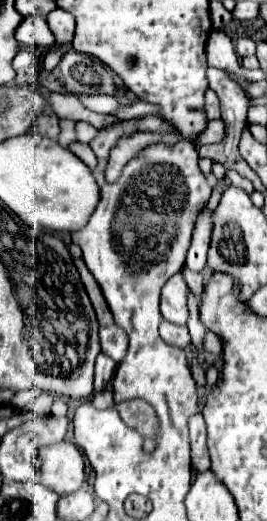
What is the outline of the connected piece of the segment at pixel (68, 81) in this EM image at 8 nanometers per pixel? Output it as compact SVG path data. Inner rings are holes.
M69 50L63 54L61 62L51 72L61 86L75 94L107 94L115 96L117 84L113 80L111 68L103 64L99 58L93 58L89 54L81 54L75 50Z

